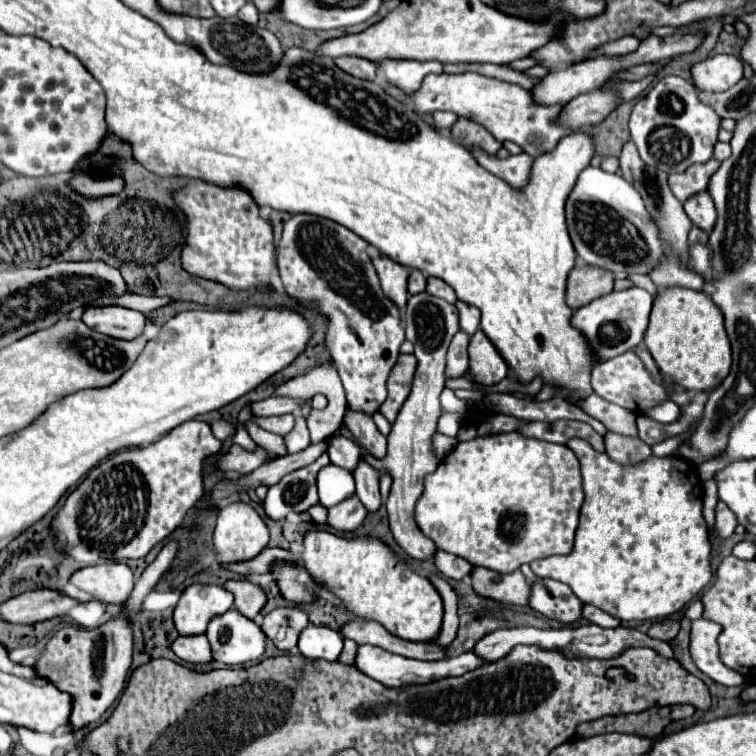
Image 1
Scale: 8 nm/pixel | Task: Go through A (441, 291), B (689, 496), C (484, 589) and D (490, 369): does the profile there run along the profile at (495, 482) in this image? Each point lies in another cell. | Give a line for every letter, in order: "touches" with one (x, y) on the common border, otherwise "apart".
A: apart
B: touches (579, 509)
C: touches (496, 571)
D: apart

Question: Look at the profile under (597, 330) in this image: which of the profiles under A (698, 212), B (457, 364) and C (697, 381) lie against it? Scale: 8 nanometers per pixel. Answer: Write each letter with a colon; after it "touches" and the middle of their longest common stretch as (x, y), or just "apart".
A: apart
B: apart
C: touches (648, 320)

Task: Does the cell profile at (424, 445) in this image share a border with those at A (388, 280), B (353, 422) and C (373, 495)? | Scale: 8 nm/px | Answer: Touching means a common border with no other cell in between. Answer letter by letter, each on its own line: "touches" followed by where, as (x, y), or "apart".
A: touches (406, 302)
B: touches (385, 451)
C: touches (370, 464)

